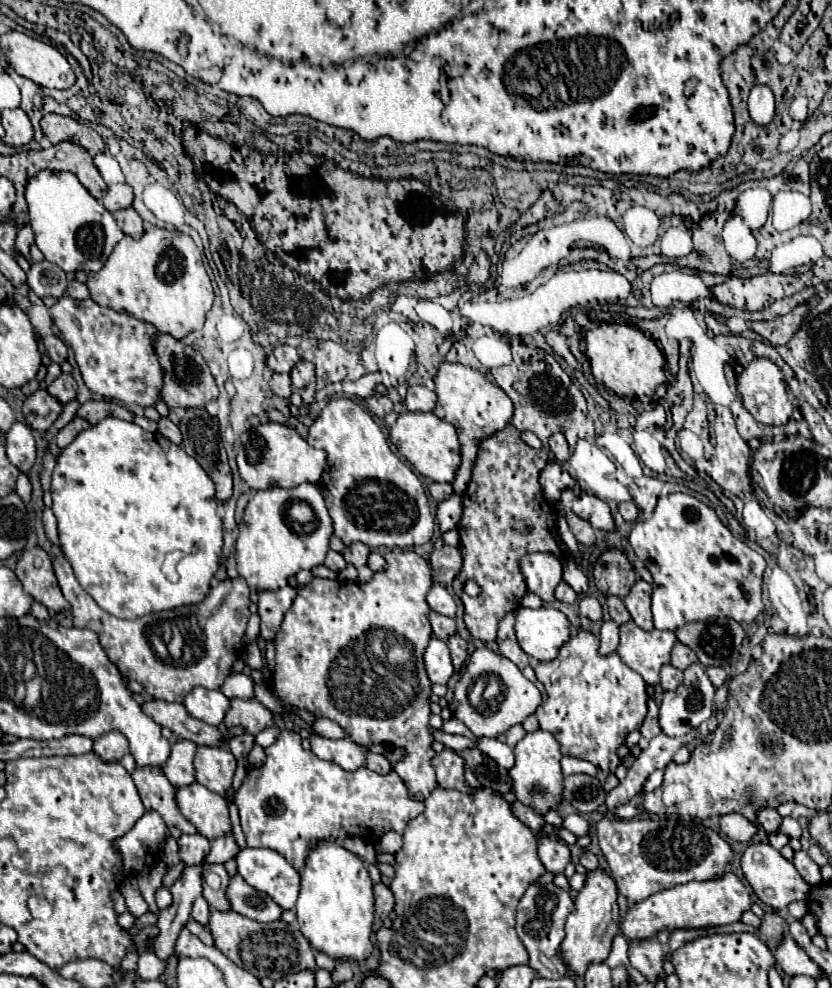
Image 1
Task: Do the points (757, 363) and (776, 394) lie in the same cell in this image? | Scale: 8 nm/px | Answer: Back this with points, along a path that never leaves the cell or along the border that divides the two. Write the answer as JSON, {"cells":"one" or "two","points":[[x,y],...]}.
{"cells":"one","points":[[774,377]]}

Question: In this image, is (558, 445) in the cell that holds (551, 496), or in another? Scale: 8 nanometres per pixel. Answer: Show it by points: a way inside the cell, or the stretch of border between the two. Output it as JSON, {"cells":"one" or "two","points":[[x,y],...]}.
{"cells":"two","points":[[551,457],[555,459],[555,461],[558,461],[559,463],[564,465]]}

